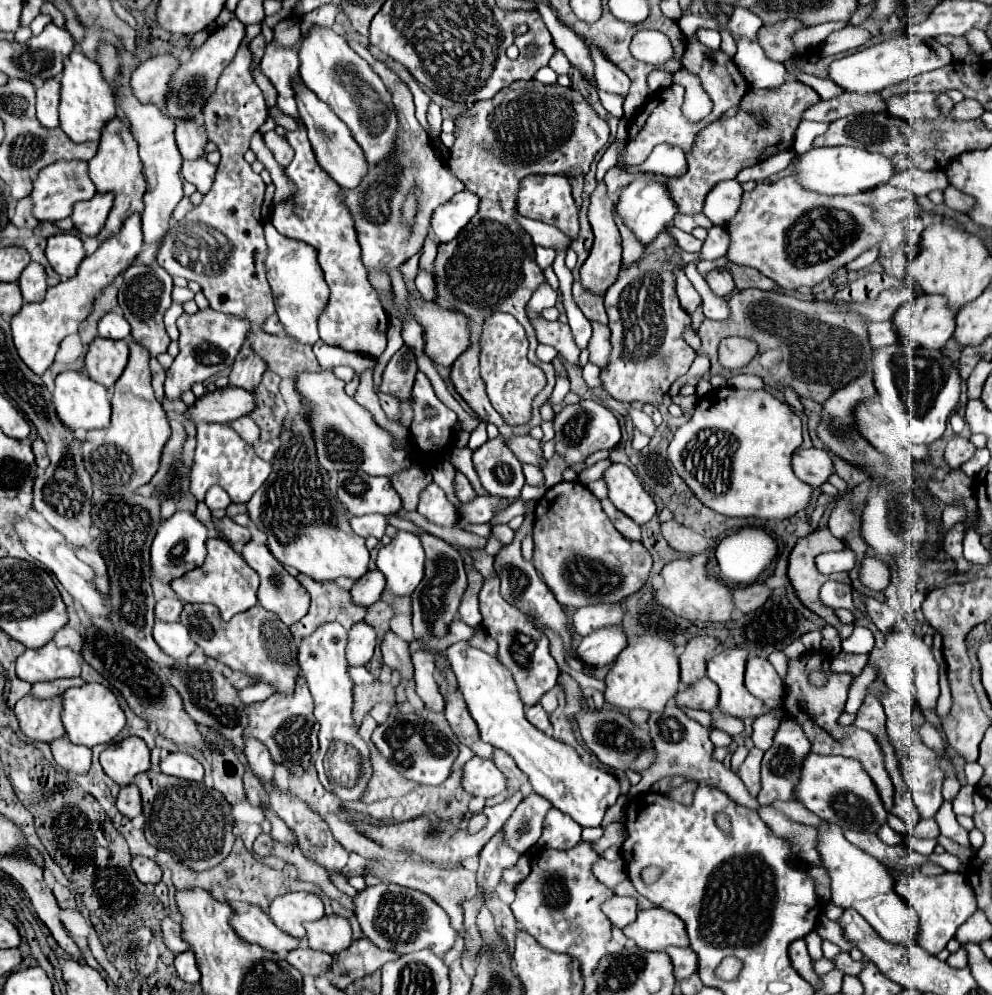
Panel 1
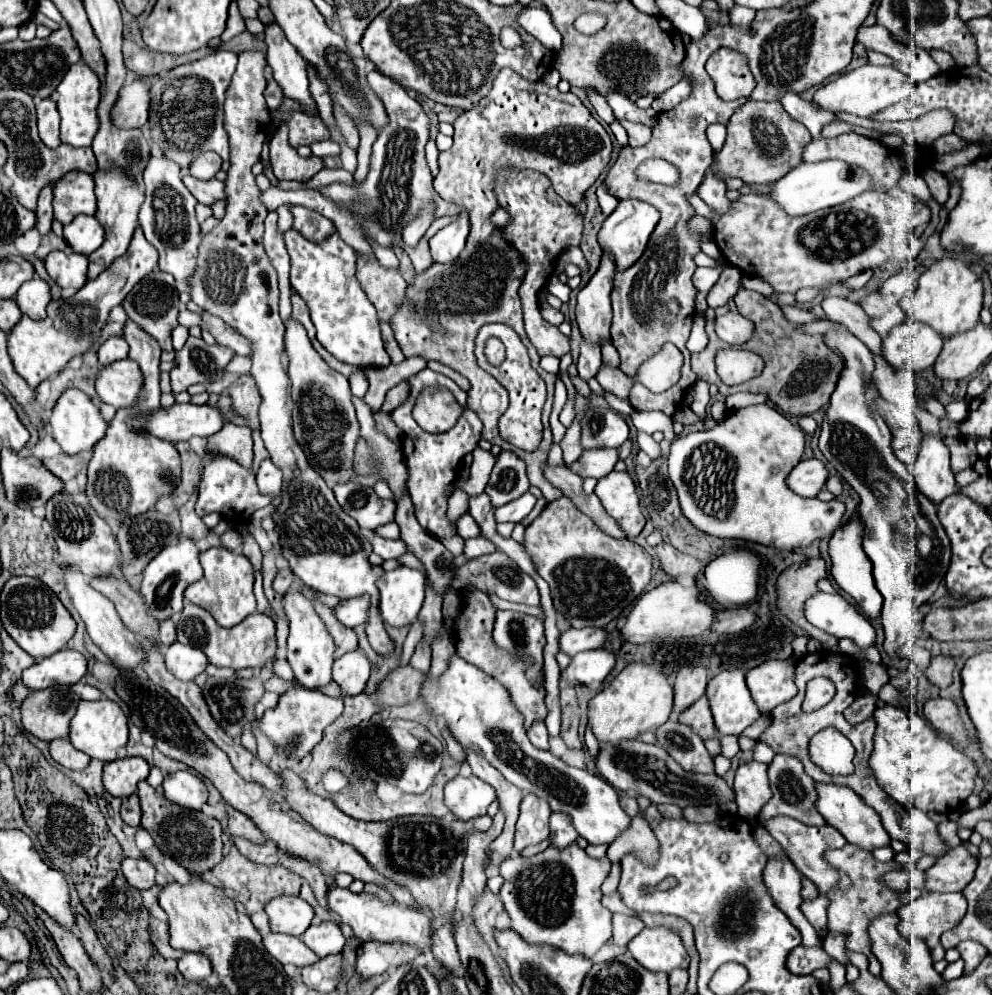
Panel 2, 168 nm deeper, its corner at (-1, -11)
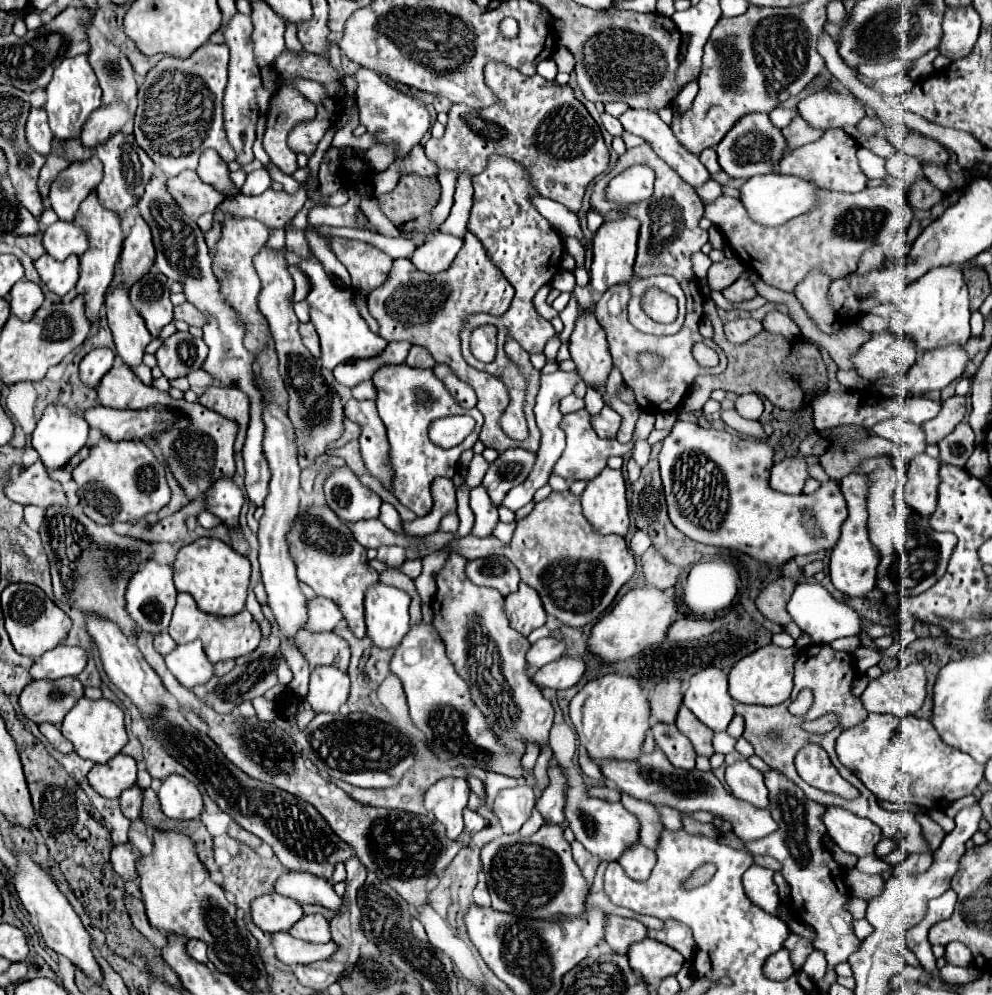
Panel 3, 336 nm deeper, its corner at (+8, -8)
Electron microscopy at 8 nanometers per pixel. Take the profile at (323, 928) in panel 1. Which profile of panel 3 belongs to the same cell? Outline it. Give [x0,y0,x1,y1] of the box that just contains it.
[291,914,331,942]

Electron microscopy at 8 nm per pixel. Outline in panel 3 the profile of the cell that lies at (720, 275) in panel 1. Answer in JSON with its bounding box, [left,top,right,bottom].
[707,258,745,290]

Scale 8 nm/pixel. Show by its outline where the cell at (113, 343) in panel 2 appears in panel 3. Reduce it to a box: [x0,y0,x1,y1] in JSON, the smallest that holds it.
[79,348,115,388]

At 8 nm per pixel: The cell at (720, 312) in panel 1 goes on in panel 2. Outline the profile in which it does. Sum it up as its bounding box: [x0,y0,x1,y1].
[716,313,754,345]

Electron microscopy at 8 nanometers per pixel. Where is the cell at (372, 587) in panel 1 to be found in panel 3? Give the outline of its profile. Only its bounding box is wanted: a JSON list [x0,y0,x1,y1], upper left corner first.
[305,598,343,632]

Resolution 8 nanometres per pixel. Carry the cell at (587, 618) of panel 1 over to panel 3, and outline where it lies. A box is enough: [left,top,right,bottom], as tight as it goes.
[527,638,565,672]

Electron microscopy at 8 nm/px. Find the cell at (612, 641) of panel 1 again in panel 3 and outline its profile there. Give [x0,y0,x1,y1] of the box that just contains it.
[531,658,585,690]

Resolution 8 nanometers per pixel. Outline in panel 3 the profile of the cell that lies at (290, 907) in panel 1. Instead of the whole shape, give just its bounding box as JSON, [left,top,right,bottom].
[251,892,303,932]

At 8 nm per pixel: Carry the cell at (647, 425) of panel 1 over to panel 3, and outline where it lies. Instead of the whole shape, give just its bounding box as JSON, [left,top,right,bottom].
[633,440,651,466]

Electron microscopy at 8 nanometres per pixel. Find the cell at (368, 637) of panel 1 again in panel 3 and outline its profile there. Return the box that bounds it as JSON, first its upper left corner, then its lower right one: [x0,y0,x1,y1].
[307,666,349,712]

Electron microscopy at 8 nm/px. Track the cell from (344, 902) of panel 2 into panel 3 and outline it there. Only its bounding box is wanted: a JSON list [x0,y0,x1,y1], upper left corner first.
[275,872,341,912]

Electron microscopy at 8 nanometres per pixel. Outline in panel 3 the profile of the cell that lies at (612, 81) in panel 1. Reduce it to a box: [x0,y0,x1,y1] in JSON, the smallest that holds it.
[619,108,711,188]

